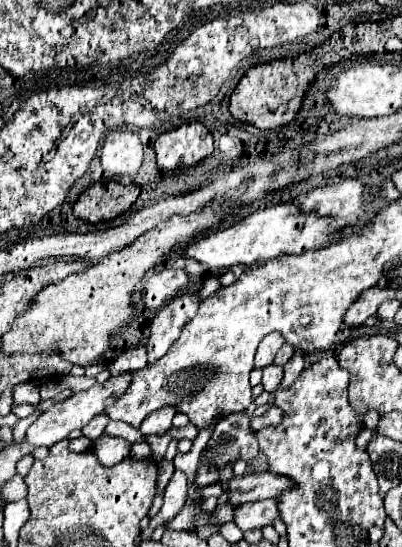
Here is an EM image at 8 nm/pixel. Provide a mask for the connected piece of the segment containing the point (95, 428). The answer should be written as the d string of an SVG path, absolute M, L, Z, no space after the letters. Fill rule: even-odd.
M99 413L99 415L95 415L95 417L93 417L81 431L83 431L85 437L89 437L89 439L97 439L97 437L103 435L107 423L109 423L107 415L105 415L105 413Z

